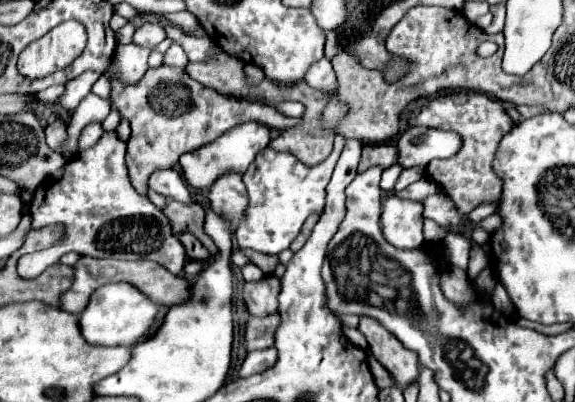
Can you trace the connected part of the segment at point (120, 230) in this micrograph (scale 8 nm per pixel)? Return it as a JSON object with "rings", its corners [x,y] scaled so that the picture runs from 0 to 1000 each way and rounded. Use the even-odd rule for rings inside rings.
{"rings":[[[200,326],[179,331],[162,366],[130,386],[99,440],[89,440],[61,470],[50,515],[50,535],[57,545],[54,565],[68,570],[110,555],[113,595],[96,614],[40,634],[30,664],[40,694],[71,684],[85,659],[103,654],[103,644],[120,624],[165,644],[259,644],[280,654],[304,684],[318,674],[325,644],[322,614],[301,585],[287,530],[228,460],[217,410],[217,371],[221,356],[210,351]]]}

